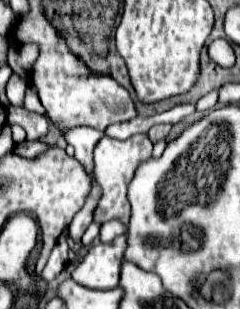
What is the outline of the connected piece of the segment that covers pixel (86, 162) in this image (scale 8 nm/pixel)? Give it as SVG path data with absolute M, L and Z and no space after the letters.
M80 126L80 128L74 128L74 130L66 130L64 132L68 144L72 144L76 148L76 160L84 166L84 170L88 174L92 174L94 170L94 162L92 162L92 152L96 148L96 144L106 136L104 132L100 130L94 130L94 128L88 128L88 126Z

